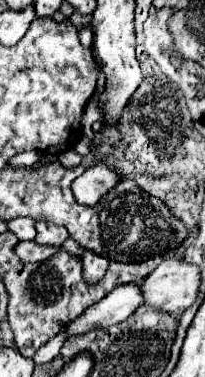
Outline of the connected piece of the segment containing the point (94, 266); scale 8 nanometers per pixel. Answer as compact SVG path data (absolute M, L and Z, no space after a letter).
M82 249L82 265L84 265L84 279L88 283L96 283L98 279L102 279L102 275L108 269L110 259L98 255L98 253L90 253L86 249Z

